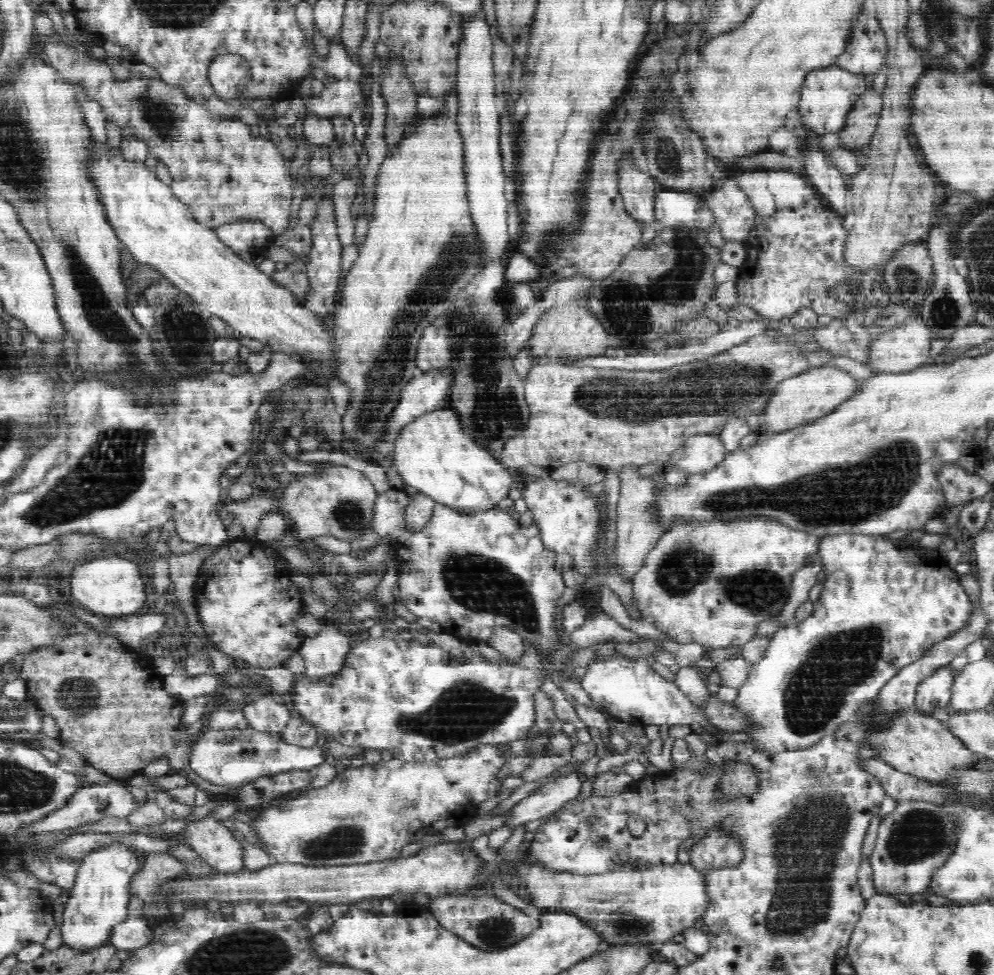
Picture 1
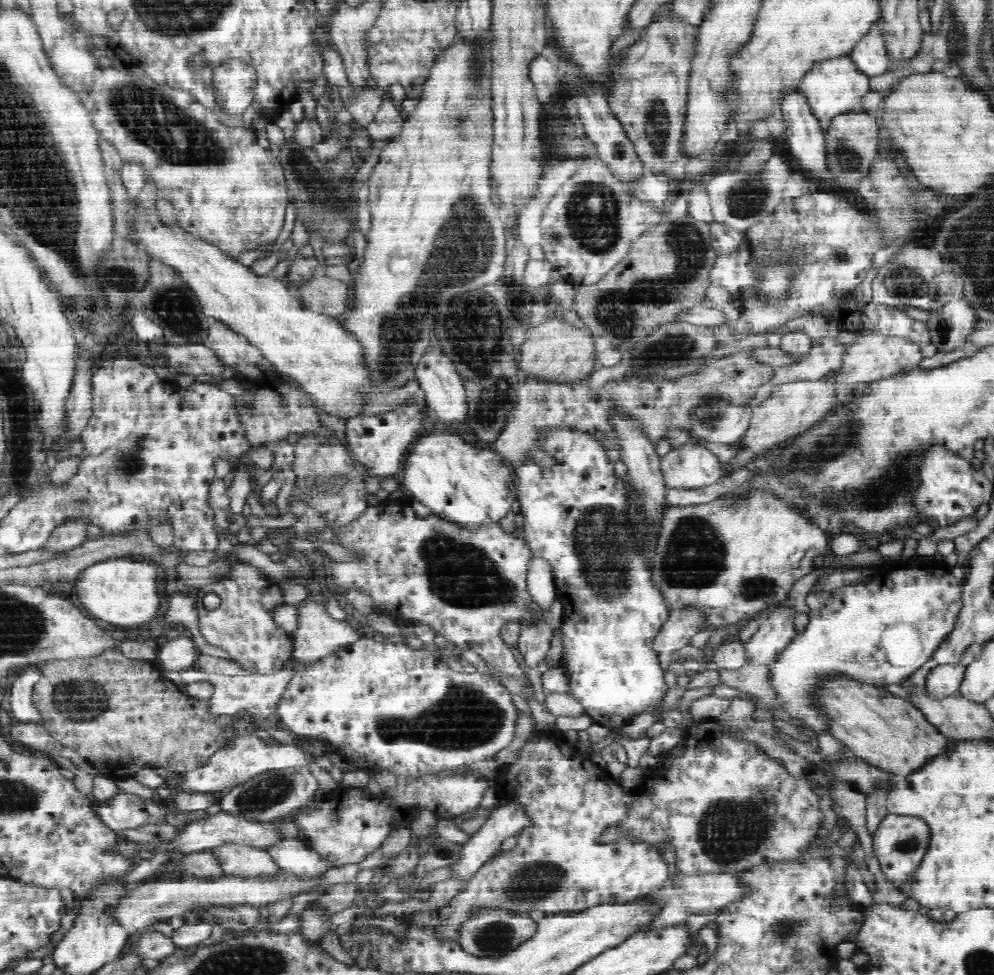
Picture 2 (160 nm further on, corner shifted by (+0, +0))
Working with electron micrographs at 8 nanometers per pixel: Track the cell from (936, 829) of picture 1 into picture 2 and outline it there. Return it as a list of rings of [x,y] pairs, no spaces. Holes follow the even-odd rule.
[[[888,813],[875,830],[873,836],[873,853],[880,863],[882,874],[897,889],[913,883],[916,872],[920,870],[926,853],[929,852],[933,833],[929,822],[917,814]]]

